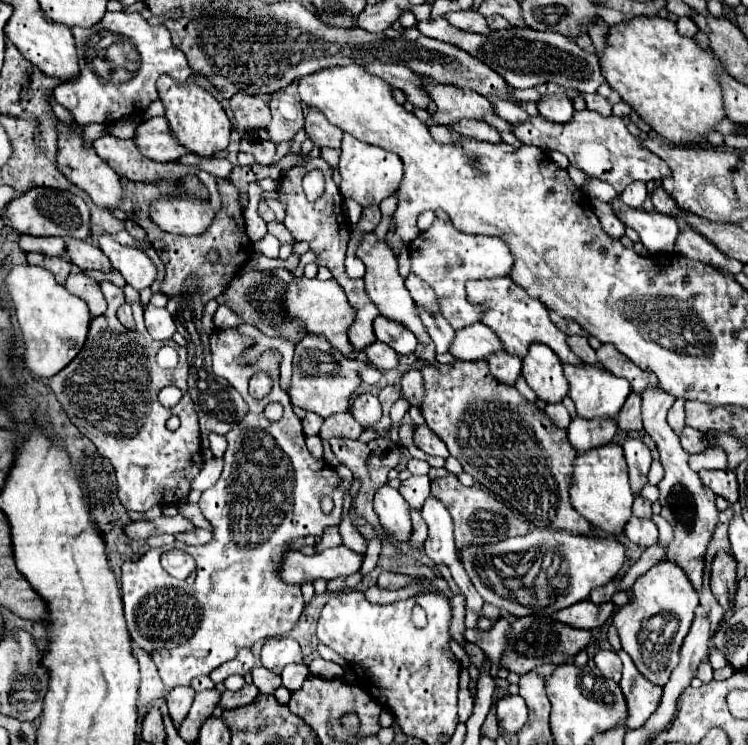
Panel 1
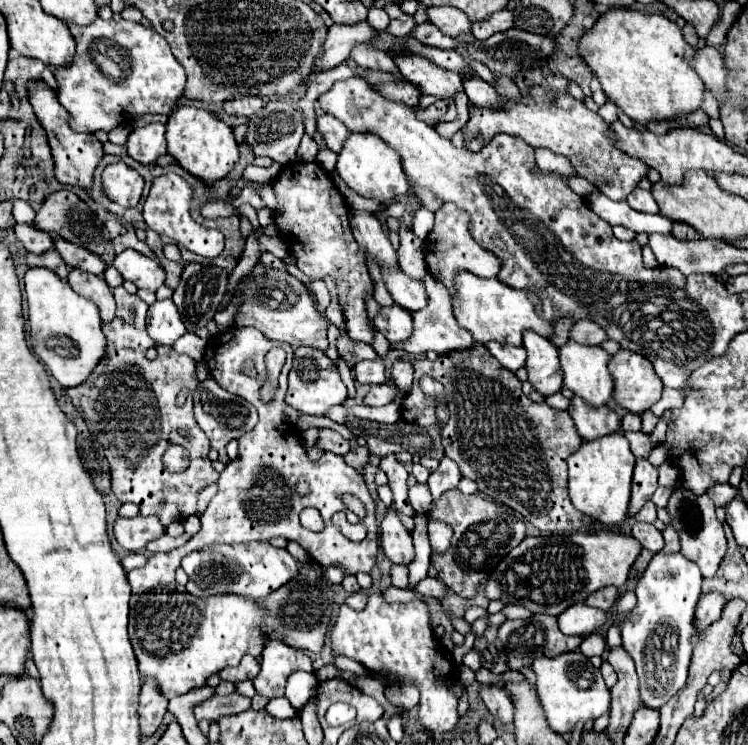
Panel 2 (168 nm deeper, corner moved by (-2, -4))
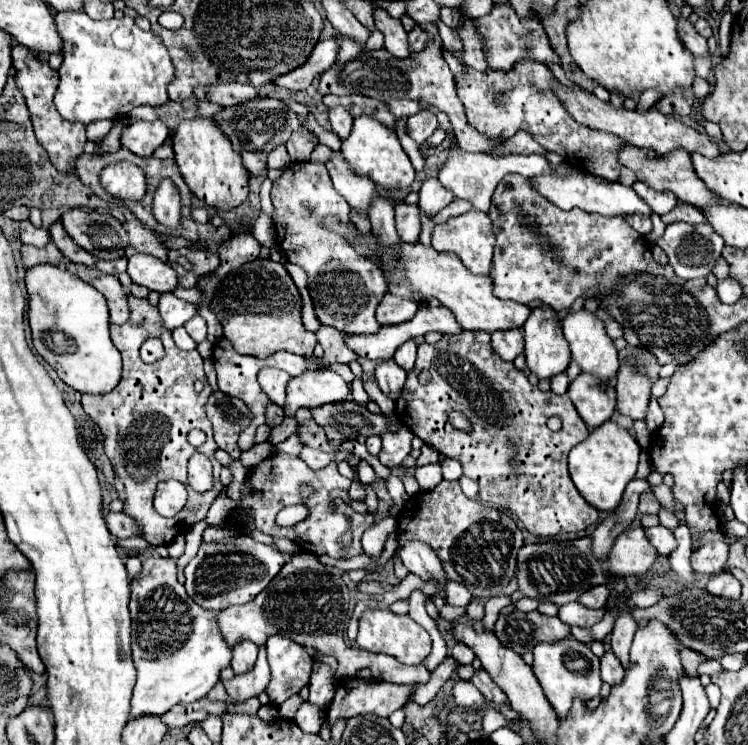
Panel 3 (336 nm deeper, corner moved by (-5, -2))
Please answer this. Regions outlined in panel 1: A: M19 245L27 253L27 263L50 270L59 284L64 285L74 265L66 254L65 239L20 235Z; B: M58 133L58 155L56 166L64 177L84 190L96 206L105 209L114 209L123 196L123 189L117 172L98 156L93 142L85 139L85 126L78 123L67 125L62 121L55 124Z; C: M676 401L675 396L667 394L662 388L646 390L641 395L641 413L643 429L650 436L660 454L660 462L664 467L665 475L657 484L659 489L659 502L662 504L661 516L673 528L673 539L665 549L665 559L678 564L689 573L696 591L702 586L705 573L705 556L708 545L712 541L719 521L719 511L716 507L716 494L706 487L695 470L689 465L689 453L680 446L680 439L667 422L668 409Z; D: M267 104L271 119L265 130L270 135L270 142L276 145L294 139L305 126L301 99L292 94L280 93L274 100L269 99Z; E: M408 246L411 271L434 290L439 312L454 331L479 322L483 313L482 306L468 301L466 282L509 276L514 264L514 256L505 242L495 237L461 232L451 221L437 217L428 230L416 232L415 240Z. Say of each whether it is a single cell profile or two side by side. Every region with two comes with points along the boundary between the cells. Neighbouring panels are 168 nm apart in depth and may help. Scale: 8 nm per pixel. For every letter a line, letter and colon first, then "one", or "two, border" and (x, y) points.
A: two, border (26, 252), (37, 251), (45, 255), (62, 255), (65, 258)
B: one
C: one
D: one
E: one

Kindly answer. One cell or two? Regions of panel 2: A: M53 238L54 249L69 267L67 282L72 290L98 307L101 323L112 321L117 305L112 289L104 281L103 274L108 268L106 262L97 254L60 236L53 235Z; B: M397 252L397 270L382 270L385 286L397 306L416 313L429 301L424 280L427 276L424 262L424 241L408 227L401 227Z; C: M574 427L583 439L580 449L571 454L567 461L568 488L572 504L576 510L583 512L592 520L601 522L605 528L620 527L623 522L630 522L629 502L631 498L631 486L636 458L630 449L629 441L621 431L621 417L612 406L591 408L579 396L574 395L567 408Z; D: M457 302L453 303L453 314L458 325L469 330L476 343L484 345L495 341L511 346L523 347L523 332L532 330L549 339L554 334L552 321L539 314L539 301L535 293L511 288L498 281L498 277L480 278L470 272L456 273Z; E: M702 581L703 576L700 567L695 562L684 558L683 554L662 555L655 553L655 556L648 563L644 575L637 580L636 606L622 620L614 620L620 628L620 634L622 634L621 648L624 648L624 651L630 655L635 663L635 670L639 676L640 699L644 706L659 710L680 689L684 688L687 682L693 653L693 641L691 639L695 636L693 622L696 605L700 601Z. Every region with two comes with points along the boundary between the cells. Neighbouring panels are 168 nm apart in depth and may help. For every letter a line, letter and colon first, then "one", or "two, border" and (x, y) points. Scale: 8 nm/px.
A: two, border (69, 269), (76, 267), (90, 273), (102, 275)
B: two, border (398, 269), (405, 275), (422, 283)
C: two, border (620, 431), (616, 430), (606, 435), (583, 441)
D: one
E: one

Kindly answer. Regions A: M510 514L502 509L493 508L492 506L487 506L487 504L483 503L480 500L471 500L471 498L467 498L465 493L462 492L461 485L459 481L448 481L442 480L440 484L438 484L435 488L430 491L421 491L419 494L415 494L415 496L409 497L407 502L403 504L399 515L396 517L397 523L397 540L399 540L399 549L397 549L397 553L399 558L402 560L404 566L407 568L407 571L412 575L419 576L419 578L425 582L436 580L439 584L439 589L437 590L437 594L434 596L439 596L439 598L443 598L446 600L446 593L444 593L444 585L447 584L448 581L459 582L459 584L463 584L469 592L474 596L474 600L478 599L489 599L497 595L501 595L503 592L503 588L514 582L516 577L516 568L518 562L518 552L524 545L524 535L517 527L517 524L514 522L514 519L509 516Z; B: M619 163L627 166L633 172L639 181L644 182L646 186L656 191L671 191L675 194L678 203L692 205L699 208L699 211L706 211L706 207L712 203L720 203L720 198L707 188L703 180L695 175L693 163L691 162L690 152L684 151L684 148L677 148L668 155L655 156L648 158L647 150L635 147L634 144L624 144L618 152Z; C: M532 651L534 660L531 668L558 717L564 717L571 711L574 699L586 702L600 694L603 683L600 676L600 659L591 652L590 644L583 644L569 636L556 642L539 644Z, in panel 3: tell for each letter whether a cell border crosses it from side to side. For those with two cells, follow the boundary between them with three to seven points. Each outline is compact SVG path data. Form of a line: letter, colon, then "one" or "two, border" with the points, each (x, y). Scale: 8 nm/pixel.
A: two, border (399, 547), (406, 541), (411, 540), (426, 543), (441, 560), (443, 571), (448, 580)
B: one
C: one

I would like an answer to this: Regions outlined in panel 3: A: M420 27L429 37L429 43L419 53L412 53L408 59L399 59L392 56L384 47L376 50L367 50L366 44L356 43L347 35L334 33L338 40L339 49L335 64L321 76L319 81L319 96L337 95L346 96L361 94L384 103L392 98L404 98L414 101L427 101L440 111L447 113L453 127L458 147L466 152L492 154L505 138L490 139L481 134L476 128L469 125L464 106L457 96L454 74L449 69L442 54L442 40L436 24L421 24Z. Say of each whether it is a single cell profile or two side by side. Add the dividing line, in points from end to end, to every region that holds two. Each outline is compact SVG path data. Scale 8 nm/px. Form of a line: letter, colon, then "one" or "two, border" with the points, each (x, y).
A: one

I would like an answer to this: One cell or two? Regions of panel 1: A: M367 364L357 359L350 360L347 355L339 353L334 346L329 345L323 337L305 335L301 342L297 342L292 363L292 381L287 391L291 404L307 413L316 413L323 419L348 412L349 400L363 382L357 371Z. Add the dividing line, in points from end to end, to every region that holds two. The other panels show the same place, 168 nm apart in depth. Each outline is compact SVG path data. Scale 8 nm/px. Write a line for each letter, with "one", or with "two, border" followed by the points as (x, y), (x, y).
A: one

